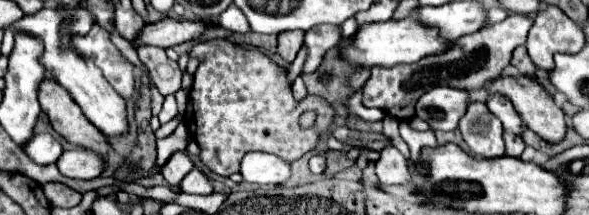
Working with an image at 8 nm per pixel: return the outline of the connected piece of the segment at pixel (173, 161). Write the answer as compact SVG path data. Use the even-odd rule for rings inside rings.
M182 151L174 153L174 155L168 159L168 163L162 167L164 179L166 179L166 181L170 183L170 187L174 187L176 191L180 191L180 183L182 183L182 179L184 179L190 171L192 171L192 161L190 161L188 155L182 153Z

